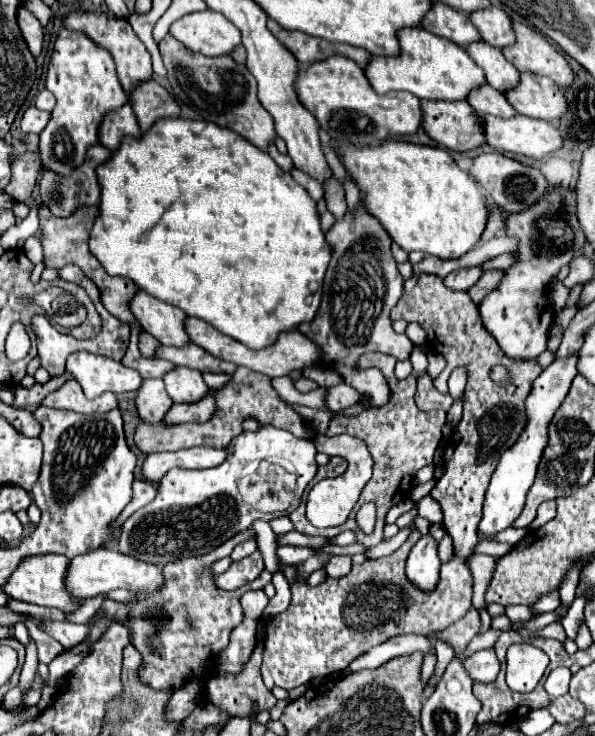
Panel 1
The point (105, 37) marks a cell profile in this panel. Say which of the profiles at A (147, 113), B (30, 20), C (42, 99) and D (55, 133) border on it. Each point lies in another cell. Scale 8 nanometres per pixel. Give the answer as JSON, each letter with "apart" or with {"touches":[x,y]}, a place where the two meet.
{"A":{"touches":[140,82]},"B":"apart","C":"apart","D":{"touches":[106,52]}}

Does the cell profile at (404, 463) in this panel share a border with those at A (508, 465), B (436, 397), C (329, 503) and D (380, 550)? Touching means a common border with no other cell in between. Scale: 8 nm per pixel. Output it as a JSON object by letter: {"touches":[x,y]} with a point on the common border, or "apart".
{"A":"apart","B":{"touches":[418,407]},"C":{"touches":[368,452]},"D":{"touches":[376,544]}}

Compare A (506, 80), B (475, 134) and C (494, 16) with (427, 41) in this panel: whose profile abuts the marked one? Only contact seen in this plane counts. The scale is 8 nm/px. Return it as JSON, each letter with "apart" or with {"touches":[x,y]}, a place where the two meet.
{"A":{"touches":[477,65]},"B":{"touches":[444,100]},"C":"apart"}

